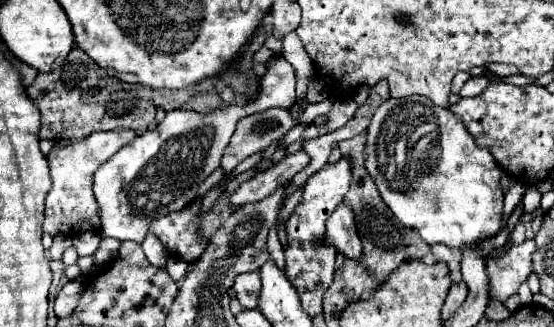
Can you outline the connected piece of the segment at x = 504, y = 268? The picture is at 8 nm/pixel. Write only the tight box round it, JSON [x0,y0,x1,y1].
[486,239,536,302]

